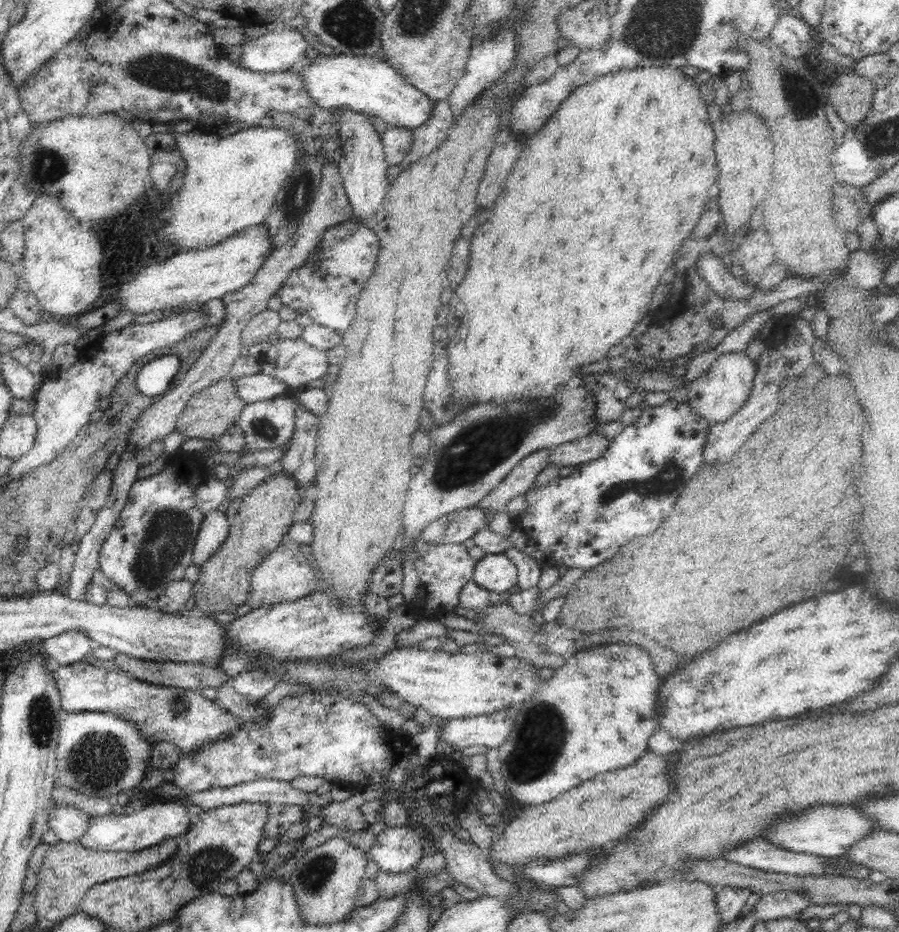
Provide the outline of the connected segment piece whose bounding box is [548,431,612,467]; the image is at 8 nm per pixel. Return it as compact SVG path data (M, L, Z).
M597 431L588 434L582 438L573 440L573 442L554 447L549 452L548 465L556 466L578 466L588 463L598 458L610 444L612 438L606 438Z

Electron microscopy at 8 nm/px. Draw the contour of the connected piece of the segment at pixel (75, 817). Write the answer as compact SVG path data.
M56 802L49 812L48 829L54 830L59 841L75 843L88 830L90 819L89 814L75 806Z

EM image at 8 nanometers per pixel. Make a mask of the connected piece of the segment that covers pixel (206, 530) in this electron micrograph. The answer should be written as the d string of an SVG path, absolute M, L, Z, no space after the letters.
M218 509L204 517L193 548L192 562L196 566L201 568L213 554L218 552L227 539L230 526L231 522L226 513Z

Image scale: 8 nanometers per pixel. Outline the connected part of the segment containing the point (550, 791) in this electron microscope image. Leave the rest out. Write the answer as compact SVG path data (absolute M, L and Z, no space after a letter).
M604 644L576 652L520 706L507 740L498 747L506 790L524 806L541 805L586 780L636 762L648 750L649 738L659 726L654 718L660 685L652 658L642 646Z

